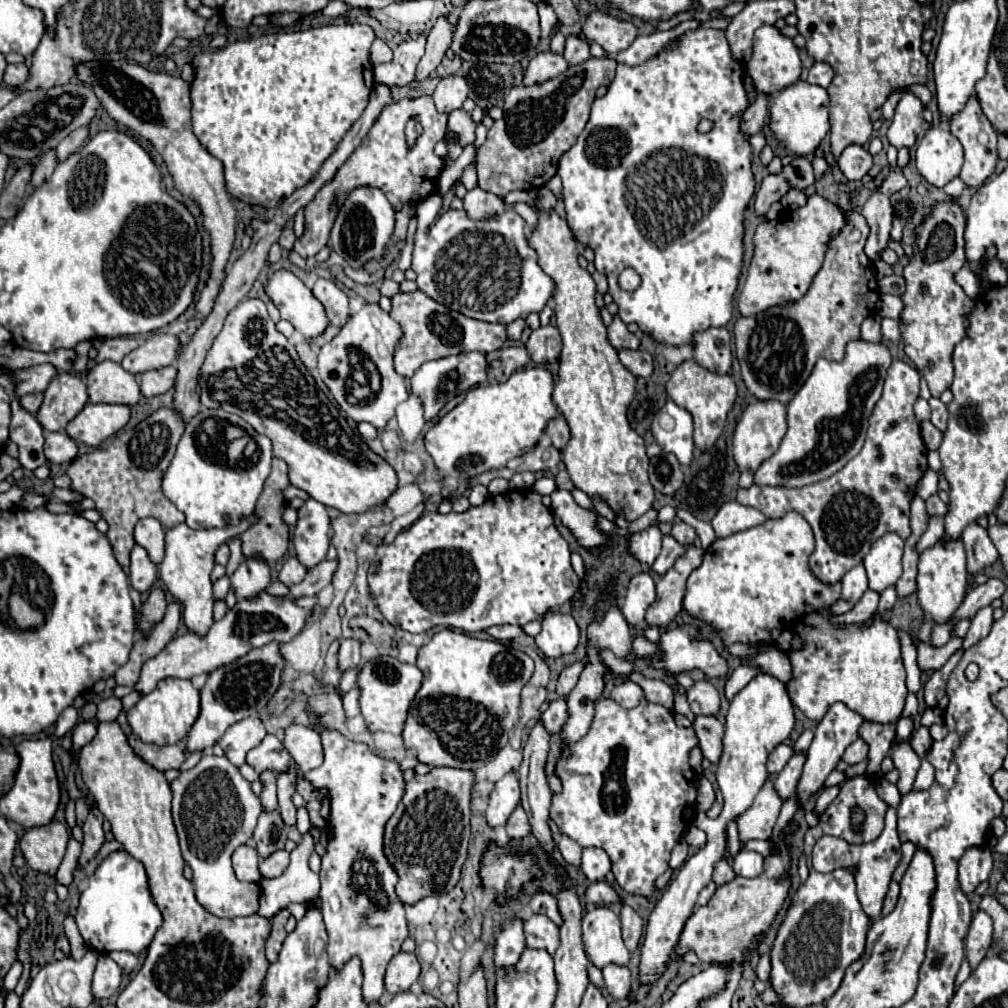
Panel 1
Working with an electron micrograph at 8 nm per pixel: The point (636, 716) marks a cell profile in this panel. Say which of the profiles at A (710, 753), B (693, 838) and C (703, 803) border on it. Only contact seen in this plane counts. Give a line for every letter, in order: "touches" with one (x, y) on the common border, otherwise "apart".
A: touches (695, 734)
B: touches (686, 830)
C: touches (696, 794)

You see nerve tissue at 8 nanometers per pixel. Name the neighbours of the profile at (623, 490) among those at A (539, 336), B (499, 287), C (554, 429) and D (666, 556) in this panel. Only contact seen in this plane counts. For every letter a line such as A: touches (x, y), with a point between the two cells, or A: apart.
A: touches (561, 340)
B: touches (540, 265)
C: touches (569, 429)
D: apart

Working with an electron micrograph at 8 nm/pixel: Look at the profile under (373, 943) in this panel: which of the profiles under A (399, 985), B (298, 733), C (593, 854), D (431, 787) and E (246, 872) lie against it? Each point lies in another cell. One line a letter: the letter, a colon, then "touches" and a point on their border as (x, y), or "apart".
A: touches (385, 970)
B: touches (323, 755)
C: apart
D: touches (383, 849)
E: apart

